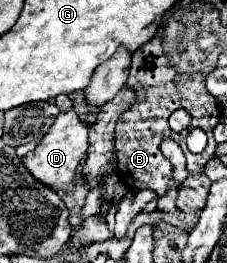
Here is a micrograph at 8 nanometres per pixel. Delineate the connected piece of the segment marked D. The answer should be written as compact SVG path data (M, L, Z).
M74 111L60 113L56 117L54 125L50 127L50 131L40 141L40 145L24 157L26 169L34 175L36 181L44 183L46 187L52 187L54 191L72 193L74 185L76 185L76 169L78 169L82 157L88 153L88 133L90 133L90 127L80 123L80 119Z

